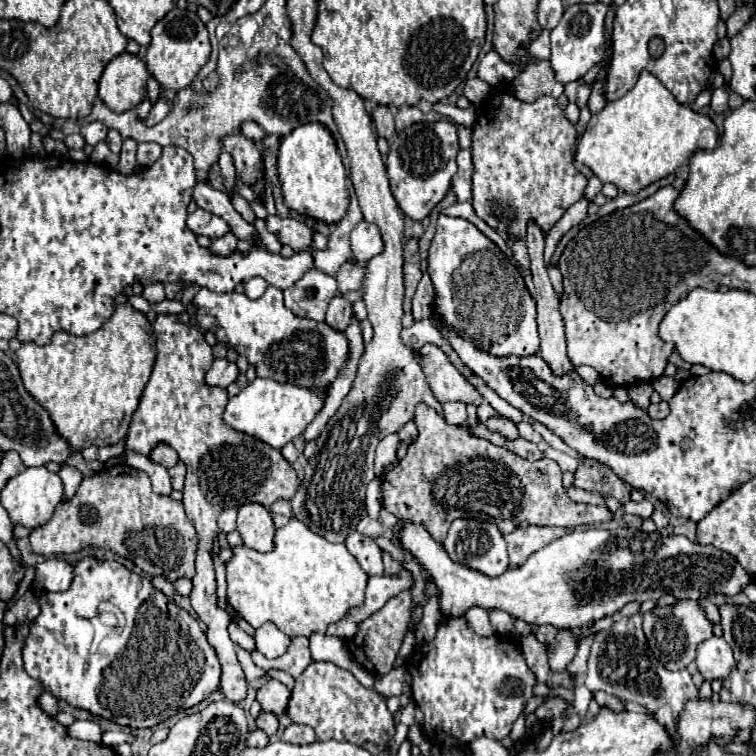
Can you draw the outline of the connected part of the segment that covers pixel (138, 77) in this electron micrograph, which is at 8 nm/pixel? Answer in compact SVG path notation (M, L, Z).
M123 52L105 66L99 80L99 98L113 112L127 112L147 96L147 76L145 62Z

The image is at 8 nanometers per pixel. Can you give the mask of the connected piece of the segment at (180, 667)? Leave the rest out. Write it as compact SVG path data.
M85 558L73 566L73 572L75 578L69 590L41 594L41 614L35 618L23 648L27 674L39 680L45 690L55 698L61 696L73 706L129 728L151 728L175 716L177 706L191 708L219 690L221 664L205 632L189 612L175 606L149 580L129 572L115 560L97 562L95 558Z

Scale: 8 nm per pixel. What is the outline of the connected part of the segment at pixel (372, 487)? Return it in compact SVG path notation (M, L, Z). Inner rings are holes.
M373 478L367 486L367 512L371 518L379 518L379 508L381 508L381 478Z

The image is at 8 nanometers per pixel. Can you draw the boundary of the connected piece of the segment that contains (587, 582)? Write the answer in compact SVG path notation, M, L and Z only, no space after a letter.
M399 520L399 532L393 534L393 542L411 554L413 562L423 566L427 574L433 578L433 584L439 590L439 602L441 612L451 616L461 616L469 608L479 606L485 610L503 610L515 620L523 620L531 626L543 626L551 624L557 630L573 630L583 628L595 620L601 620L605 616L613 616L615 612L623 610L629 602L645 602L645 600L659 600L665 594L673 594L675 598L689 598L699 600L707 594L737 594L745 584L751 582L747 572L739 566L739 562L729 556L727 552L715 548L715 546L701 546L697 542L689 542L685 536L661 536L661 534L647 534L645 538L651 540L653 548L647 550L633 550L637 534L629 532L627 528L617 530L601 530L601 528L589 528L589 530L573 530L571 534L547 544L545 548L537 550L527 558L523 566L507 568L505 574L497 578L489 578L483 572L471 570L463 564L457 564L449 558L441 542L435 542L427 528L423 524L411 522L411 520Z

